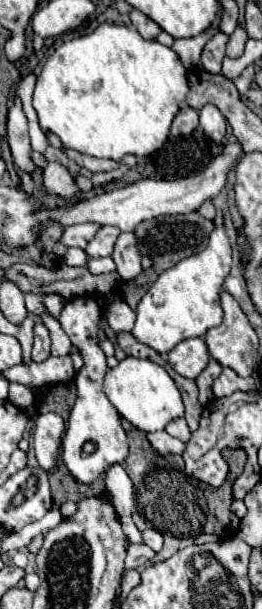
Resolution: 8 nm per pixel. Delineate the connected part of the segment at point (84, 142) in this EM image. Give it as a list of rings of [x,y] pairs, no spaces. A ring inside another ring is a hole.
[[[101,23],[91,35],[83,35],[83,37],[77,37],[77,39],[71,39],[71,41],[65,41],[49,59],[47,63],[43,65],[43,71],[37,79],[37,87],[35,87],[35,95],[33,95],[33,107],[39,115],[39,123],[41,123],[41,129],[43,131],[53,131],[55,135],[59,135],[59,139],[79,151],[79,153],[85,153],[85,155],[91,155],[91,157],[123,157],[127,153],[153,153],[157,151],[165,139],[167,139],[167,133],[169,133],[169,127],[171,127],[171,121],[175,117],[175,113],[181,109],[183,101],[185,101],[185,95],[189,91],[189,83],[187,83],[187,71],[185,67],[181,65],[179,61],[179,55],[157,43],[157,41],[147,41],[143,39],[137,29],[133,27],[125,27],[125,25],[109,25],[109,23]]]

